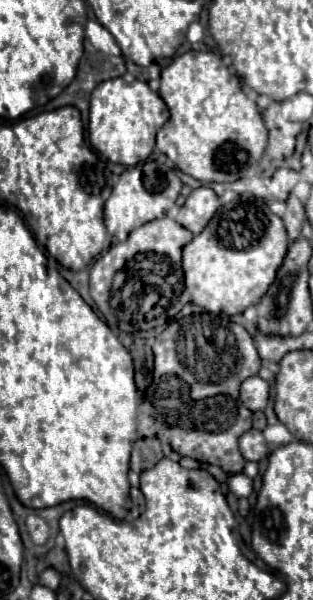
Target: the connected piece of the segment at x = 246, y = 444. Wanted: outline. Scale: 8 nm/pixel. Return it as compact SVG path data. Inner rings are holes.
M248 430L244 436L240 436L238 444L240 444L240 454L244 456L244 460L258 462L268 456L268 444L260 430Z

